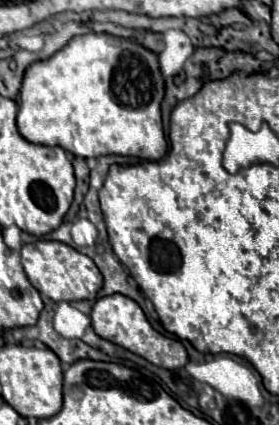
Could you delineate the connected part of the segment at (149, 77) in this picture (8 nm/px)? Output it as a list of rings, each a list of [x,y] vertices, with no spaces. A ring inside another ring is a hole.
[[[86,33],[86,35],[76,35],[72,37],[62,49],[58,49],[50,59],[44,61],[36,61],[32,63],[26,71],[24,71],[24,79],[22,79],[22,87],[18,93],[18,117],[16,117],[16,125],[20,135],[30,141],[30,143],[40,143],[40,145],[48,145],[48,147],[62,147],[64,151],[70,151],[72,155],[78,157],[100,157],[100,155],[132,155],[132,157],[140,157],[140,159],[162,159],[168,151],[168,143],[164,139],[164,127],[162,127],[162,117],[160,117],[160,103],[164,99],[164,79],[158,67],[158,55],[146,47],[142,47],[136,41],[124,39],[124,37],[114,37],[110,33]]]

